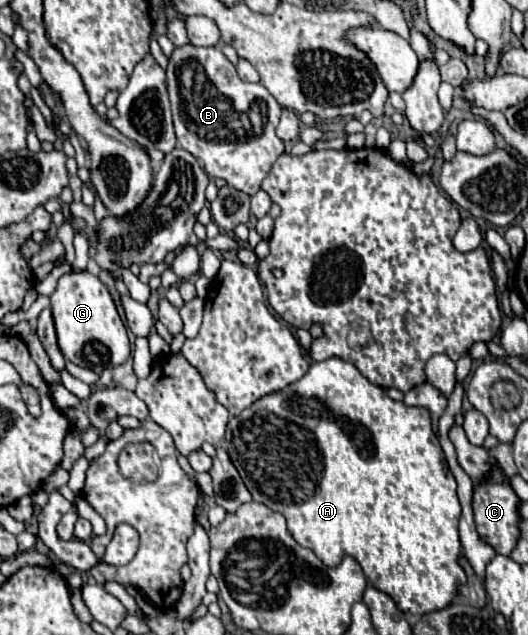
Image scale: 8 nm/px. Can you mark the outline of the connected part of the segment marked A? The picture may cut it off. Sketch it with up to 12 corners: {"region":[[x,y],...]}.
{"region":[[338,356],[230,418],[254,502],[404,614],[458,596],[426,410]]}

